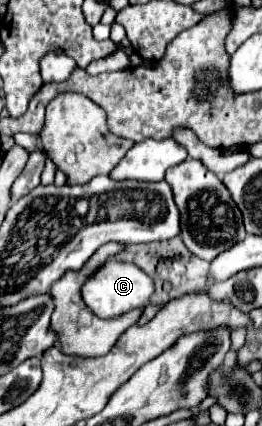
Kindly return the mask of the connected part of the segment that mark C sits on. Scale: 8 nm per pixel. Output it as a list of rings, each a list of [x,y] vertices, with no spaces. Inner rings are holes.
[[[109,260],[95,272],[95,276],[91,276],[91,280],[87,280],[81,292],[83,292],[85,304],[99,318],[117,318],[119,314],[145,308],[153,296],[153,288],[155,288],[153,280],[147,274],[143,274],[143,270],[139,270],[135,264]]]

